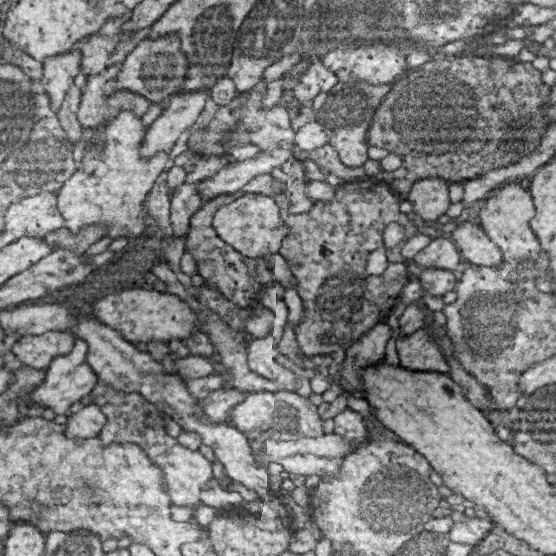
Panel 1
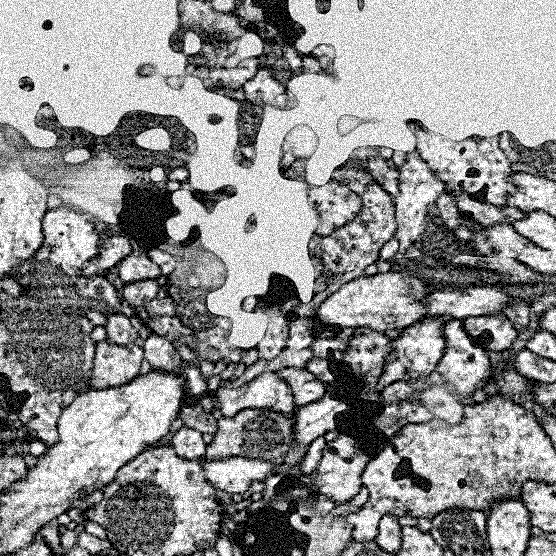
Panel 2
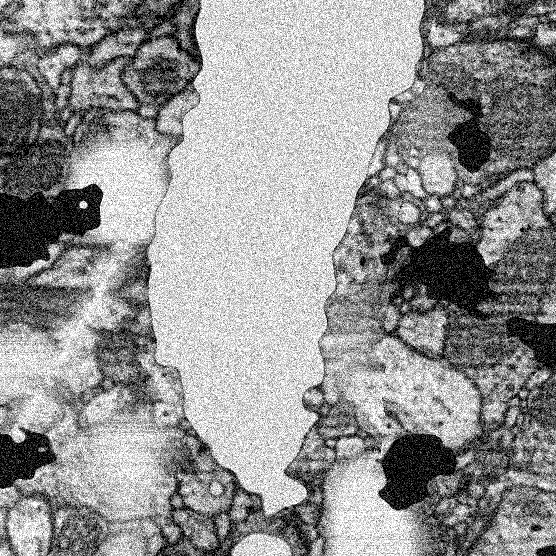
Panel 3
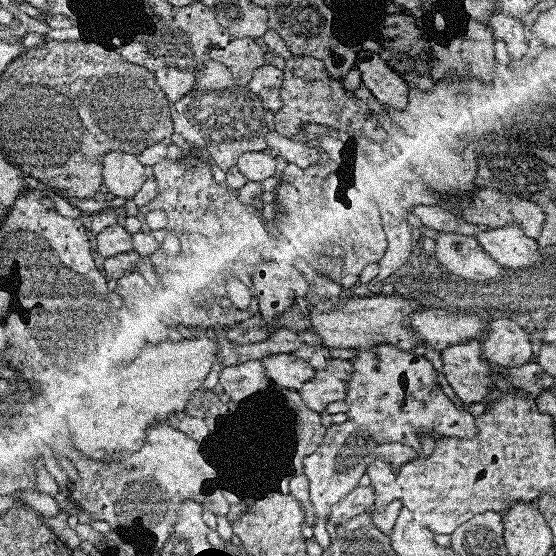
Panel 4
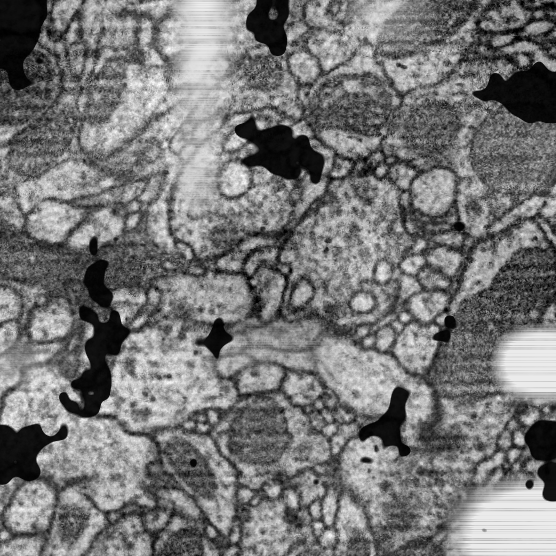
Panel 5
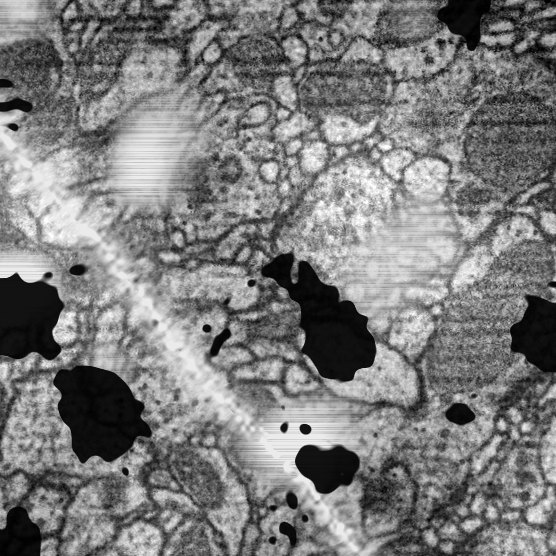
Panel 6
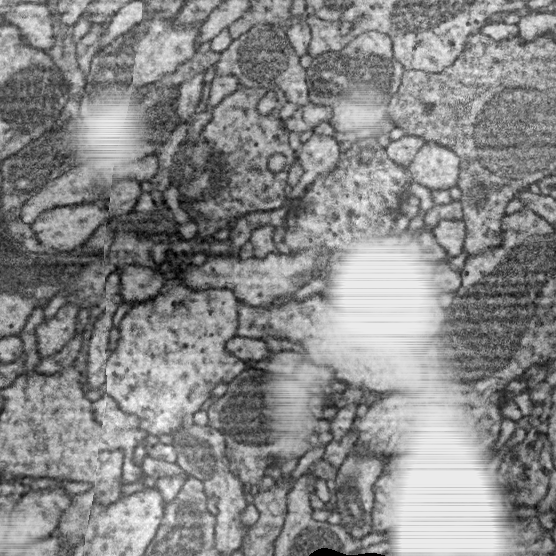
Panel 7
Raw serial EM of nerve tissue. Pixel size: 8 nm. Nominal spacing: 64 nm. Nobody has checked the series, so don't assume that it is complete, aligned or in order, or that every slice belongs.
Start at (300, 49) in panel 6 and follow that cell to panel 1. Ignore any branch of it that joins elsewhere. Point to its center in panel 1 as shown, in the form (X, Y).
(317, 80)

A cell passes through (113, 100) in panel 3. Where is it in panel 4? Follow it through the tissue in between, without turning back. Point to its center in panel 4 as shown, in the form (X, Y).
(471, 56)

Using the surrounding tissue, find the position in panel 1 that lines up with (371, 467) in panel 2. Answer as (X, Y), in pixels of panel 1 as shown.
(162, 483)

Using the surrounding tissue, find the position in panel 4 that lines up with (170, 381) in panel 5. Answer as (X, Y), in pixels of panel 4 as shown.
(385, 403)

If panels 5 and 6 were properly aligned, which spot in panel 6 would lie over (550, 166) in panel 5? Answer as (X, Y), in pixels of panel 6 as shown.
(544, 157)

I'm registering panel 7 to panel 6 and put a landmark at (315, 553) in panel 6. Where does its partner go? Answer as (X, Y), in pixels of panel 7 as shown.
(308, 529)

